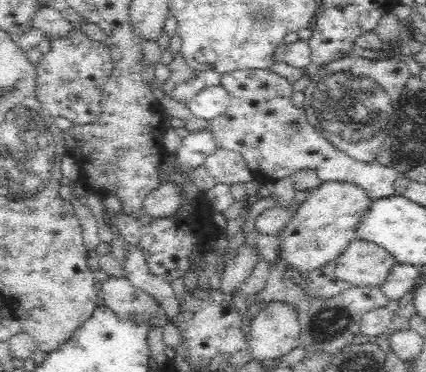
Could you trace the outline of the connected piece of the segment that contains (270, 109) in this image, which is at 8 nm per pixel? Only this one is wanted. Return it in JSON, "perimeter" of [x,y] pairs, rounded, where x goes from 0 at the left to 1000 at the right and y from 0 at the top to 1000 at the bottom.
{"perimeter":[[[629,185],[549,188],[519,202],[519,228],[542,258],[542,274],[526,306],[488,325],[505,387],[514,401],[568,417],[596,481],[629,497],[725,452],[756,492],[798,487],[850,503],[873,540],[925,524],[923,495],[939,465],[883,433],[836,433],[770,382],[718,320],[714,293],[685,277],[688,237],[662,204]]]}

